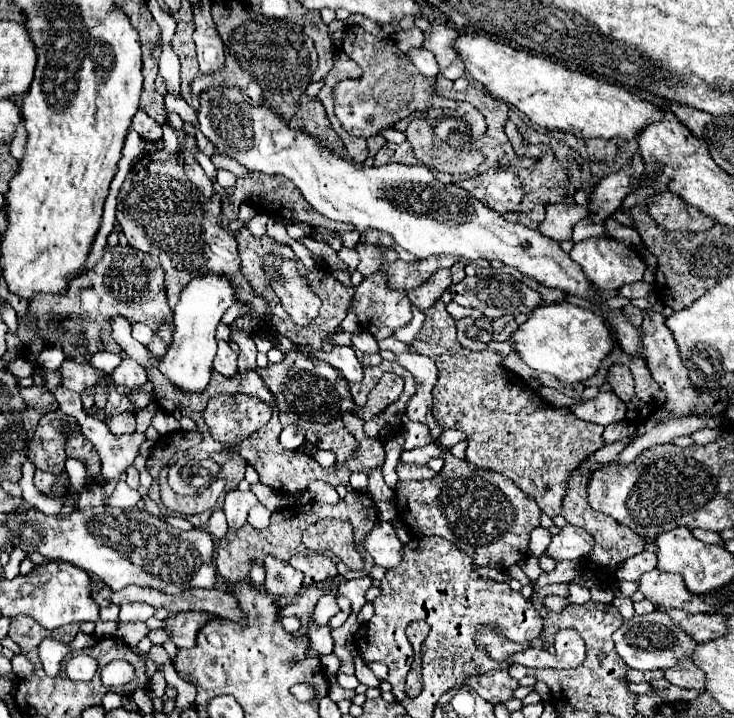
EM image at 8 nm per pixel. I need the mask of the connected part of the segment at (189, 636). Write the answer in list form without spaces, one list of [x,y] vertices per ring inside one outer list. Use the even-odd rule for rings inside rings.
[[[202,611],[174,613],[172,617],[164,619],[164,629],[168,631],[168,635],[176,643],[176,647],[190,649],[196,643],[198,627],[202,627],[208,619],[212,619],[212,615],[206,615]]]

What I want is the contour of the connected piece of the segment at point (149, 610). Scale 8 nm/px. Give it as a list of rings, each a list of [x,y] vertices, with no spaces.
[[[128,603],[120,607],[120,621],[122,623],[138,623],[146,621],[154,615],[154,607],[148,607],[146,603]]]

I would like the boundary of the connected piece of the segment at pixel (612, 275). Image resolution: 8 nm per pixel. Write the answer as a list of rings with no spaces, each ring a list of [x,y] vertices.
[[[608,235],[600,237],[600,239],[586,239],[586,241],[580,241],[572,247],[570,251],[570,257],[574,263],[578,263],[586,275],[586,279],[596,287],[596,289],[602,289],[602,291],[616,291],[620,289],[622,285],[626,283],[634,283],[634,281],[640,281],[644,271],[646,271],[646,263],[640,261],[634,265],[632,263],[632,253],[634,249],[630,249],[628,245],[624,245],[622,241],[616,241],[616,239],[610,239]]]

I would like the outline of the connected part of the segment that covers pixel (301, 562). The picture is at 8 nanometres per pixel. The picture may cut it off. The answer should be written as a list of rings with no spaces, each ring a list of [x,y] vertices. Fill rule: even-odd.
[[[294,555],[290,559],[290,565],[304,573],[304,579],[302,579],[304,585],[326,581],[326,579],[338,575],[332,559],[324,557],[324,555]]]

